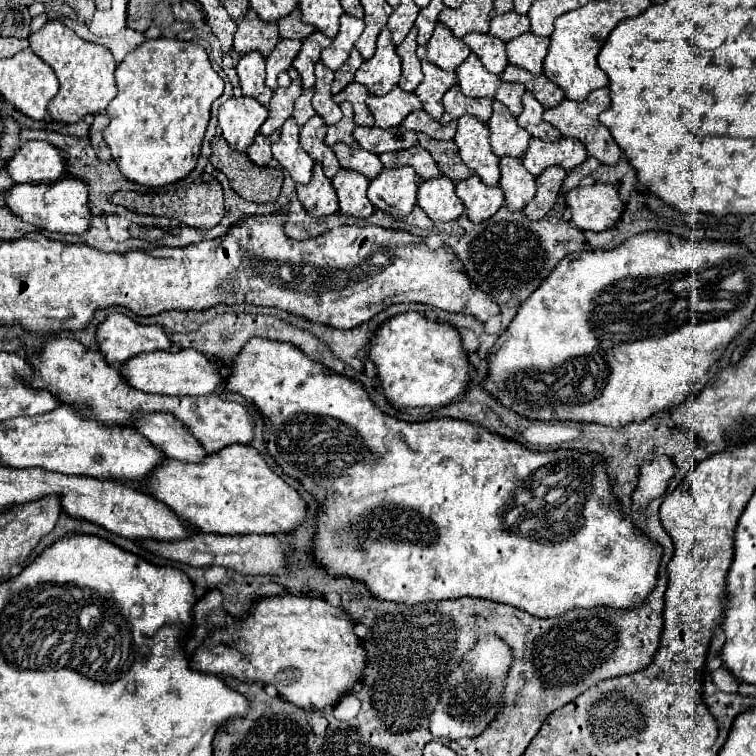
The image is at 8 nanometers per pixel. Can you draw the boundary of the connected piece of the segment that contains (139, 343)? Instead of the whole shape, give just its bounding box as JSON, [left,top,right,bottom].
[96,312,174,364]

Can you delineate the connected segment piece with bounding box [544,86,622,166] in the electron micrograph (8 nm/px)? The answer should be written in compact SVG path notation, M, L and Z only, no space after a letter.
M604 86L604 88L594 90L584 102L576 102L576 100L568 100L568 98L562 100L558 106L548 108L548 110L544 112L544 118L546 118L546 122L550 122L556 130L560 130L562 136L566 136L566 138L568 138L568 136L578 138L578 140L586 146L586 150L588 150L590 156L598 158L602 164L612 166L612 164L616 164L616 162L620 160L622 150L620 150L620 146L616 144L616 140L612 138L610 130L608 130L604 124L600 124L600 120L598 120L600 112L604 112L604 110L608 110L608 108L610 108L610 92L608 92L608 88Z

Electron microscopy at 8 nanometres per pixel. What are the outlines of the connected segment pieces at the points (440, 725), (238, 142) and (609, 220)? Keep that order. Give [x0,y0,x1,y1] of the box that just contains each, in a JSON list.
[[430,636,510,740],[218,98,268,150],[566,184,624,232]]

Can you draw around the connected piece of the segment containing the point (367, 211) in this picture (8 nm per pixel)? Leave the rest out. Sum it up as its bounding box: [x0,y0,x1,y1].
[332,168,374,216]

